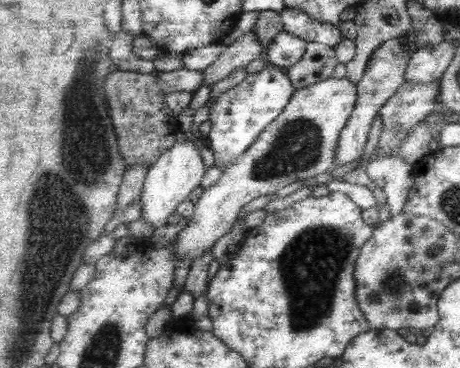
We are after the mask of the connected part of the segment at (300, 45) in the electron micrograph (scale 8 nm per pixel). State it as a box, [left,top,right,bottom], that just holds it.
[264,30,307,71]

